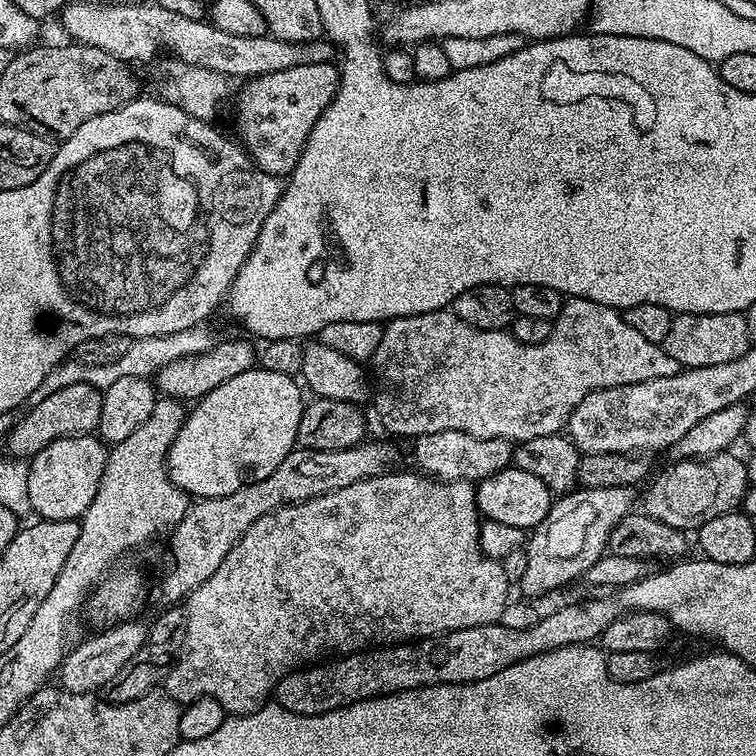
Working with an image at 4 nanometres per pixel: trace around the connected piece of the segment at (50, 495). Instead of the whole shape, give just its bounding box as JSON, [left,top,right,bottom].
[28,435,109,520]

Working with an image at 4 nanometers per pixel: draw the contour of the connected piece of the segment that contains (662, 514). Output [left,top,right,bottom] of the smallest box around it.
[642,450,750,530]

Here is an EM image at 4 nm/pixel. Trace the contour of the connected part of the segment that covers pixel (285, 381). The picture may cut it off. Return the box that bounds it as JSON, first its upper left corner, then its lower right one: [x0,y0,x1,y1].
[168,366,306,498]

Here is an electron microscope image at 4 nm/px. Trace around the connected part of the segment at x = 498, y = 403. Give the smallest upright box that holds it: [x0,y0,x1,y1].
[370,296,682,442]

